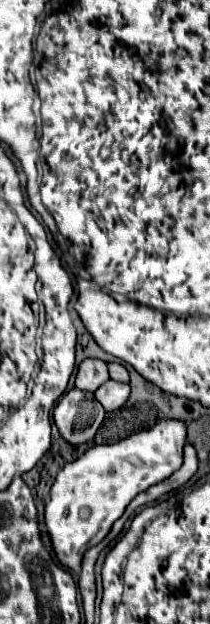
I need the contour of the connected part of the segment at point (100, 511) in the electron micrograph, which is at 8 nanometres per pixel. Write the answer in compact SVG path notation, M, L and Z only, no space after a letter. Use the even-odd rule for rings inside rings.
M160 420L156 426L150 430L136 432L120 442L114 444L102 444L102 446L92 446L84 456L78 460L66 464L50 490L50 502L46 504L46 528L54 544L56 558L60 560L62 566L74 570L76 574L80 572L82 556L88 548L98 544L112 528L112 524L124 514L126 506L134 500L136 494L144 492L152 484L158 484L160 480L166 480L172 476L180 466L182 466L182 448L186 444L186 426L180 420Z

